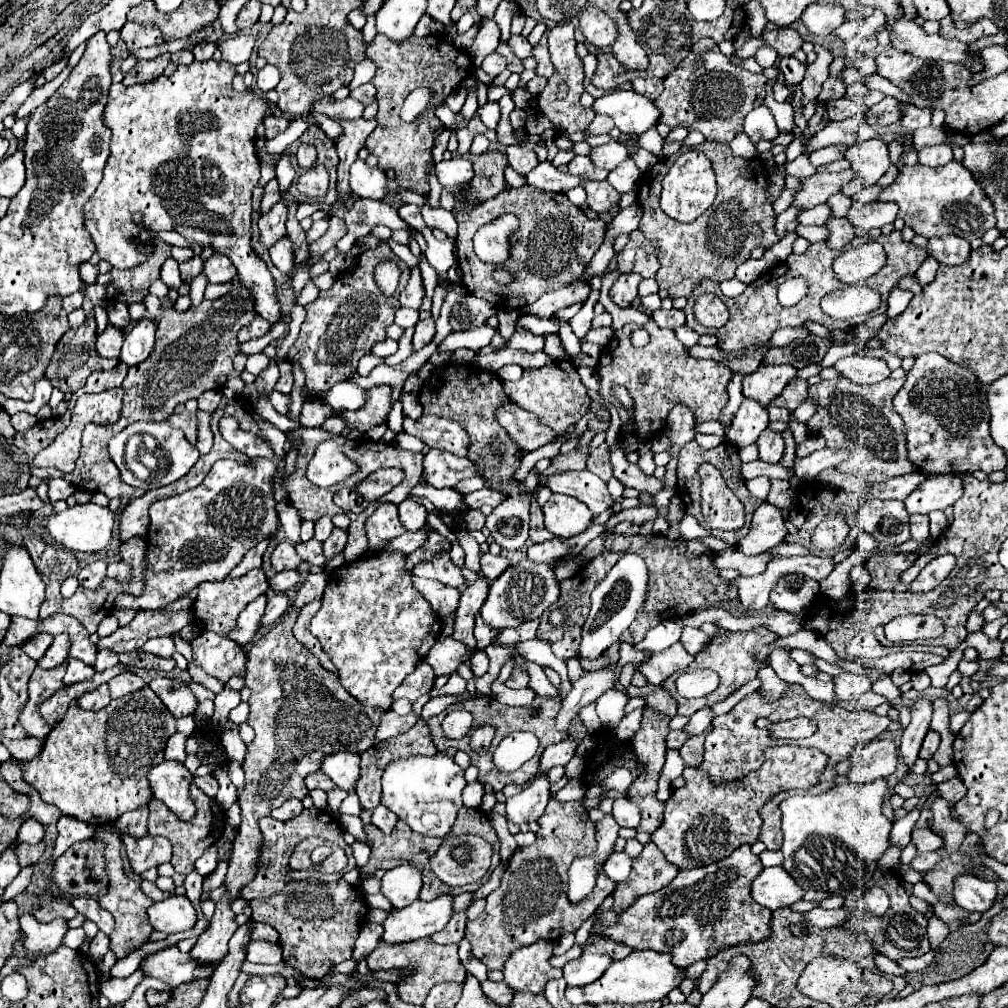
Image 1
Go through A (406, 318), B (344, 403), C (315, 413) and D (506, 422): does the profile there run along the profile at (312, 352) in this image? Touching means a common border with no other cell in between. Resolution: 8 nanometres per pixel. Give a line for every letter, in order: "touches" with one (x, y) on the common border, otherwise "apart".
A: touches (395, 314)
B: touches (332, 387)
C: touches (313, 400)
D: apart

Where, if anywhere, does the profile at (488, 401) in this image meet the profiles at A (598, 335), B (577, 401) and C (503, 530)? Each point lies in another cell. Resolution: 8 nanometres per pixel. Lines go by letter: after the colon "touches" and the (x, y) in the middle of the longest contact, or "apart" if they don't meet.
A: apart
B: touches (505, 392)
C: touches (517, 494)

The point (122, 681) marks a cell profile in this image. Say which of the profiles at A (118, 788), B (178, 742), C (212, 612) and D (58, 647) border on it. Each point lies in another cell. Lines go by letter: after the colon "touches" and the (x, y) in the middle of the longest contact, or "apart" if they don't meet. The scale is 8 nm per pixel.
A: touches (128, 693)
B: apart
C: apart
D: apart

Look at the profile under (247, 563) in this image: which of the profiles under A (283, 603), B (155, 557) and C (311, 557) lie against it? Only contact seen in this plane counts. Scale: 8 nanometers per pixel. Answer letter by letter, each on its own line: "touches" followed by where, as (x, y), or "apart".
A: apart
B: touches (247, 552)
C: apart

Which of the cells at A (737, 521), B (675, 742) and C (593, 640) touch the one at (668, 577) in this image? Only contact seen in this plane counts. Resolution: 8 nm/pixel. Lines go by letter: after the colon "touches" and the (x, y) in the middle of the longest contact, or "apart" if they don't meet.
A: apart
B: apart
C: touches (645, 592)

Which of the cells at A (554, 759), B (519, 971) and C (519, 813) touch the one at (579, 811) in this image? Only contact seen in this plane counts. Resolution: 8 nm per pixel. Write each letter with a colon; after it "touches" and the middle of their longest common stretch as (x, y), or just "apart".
A: apart
B: touches (522, 947)
C: touches (544, 809)

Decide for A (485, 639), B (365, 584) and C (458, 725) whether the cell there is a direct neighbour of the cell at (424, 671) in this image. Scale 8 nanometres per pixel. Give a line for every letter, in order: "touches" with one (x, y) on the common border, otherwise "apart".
A: apart
B: touches (405, 678)
C: apart

